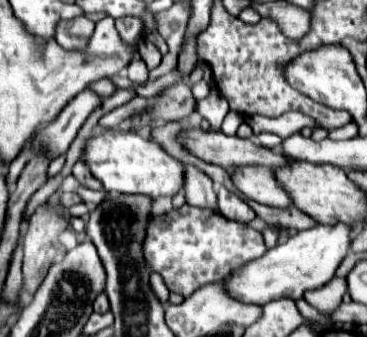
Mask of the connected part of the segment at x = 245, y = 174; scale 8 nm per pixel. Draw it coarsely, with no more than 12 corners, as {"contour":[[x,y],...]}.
{"contour":[[266,166],[232,170],[234,186],[250,200],[292,206]]}

